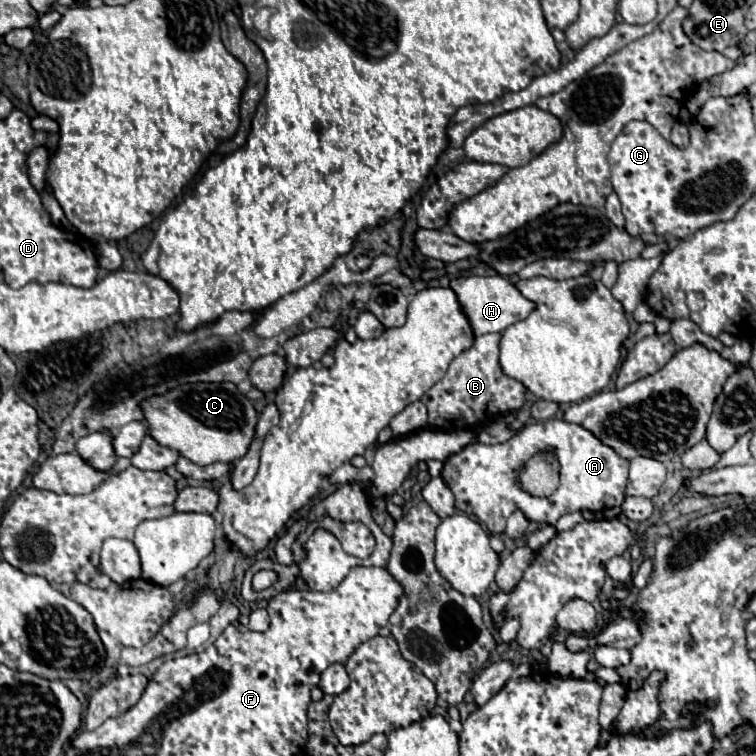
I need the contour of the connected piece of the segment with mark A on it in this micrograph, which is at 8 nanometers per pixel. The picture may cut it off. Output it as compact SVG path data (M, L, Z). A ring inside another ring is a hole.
M551 418L545 424L535 422L523 426L517 432L517 436L513 436L503 444L495 446L487 446L481 442L469 444L461 452L445 460L443 480L455 494L455 506L461 512L477 516L477 520L483 522L489 528L489 532L501 534L505 530L507 516L515 508L523 510L529 520L541 524L555 524L559 516L567 512L575 510L601 512L605 508L621 506L625 498L627 468L629 460L621 458L611 446L603 444L593 432L585 430L579 424ZM559 466L561 466L561 484L559 484ZM519 480L523 488L527 488L527 492L521 488ZM537 496L541 498L549 496L549 498L539 500Z

